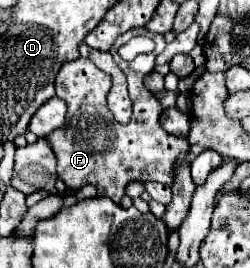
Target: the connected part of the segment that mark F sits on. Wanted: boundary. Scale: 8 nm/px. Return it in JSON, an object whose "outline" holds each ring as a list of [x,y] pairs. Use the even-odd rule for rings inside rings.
{"outline":[[[133,28],[125,34],[121,34],[111,46],[111,54],[115,56],[115,62],[127,76],[129,96],[133,102],[133,118],[127,126],[121,126],[119,122],[115,122],[111,118],[111,112],[109,112],[109,116],[103,116],[103,112],[97,112],[97,108],[103,106],[103,104],[97,104],[97,100],[99,102],[105,100],[105,96],[111,88],[111,78],[105,72],[99,72],[91,60],[77,58],[73,62],[65,64],[65,68],[61,68],[61,72],[57,74],[55,90],[57,90],[57,96],[61,100],[65,100],[69,106],[67,122],[63,128],[51,132],[47,136],[47,140],[51,142],[51,148],[57,156],[57,174],[65,182],[69,192],[77,190],[85,184],[93,184],[97,188],[99,196],[107,196],[115,204],[119,204],[121,196],[125,194],[125,186],[133,180],[139,180],[139,182],[157,180],[163,184],[173,182],[173,174],[171,174],[173,162],[181,152],[189,150],[189,142],[185,138],[167,134],[161,128],[159,116],[161,116],[163,108],[161,108],[159,100],[143,86],[143,76],[153,72],[155,58],[161,54],[163,48],[165,48],[163,36],[153,34],[147,28]],[[141,34],[149,36],[157,44],[155,50],[151,54],[137,56],[133,62],[121,60],[117,54],[119,46],[125,44],[129,38],[141,36]]]}

